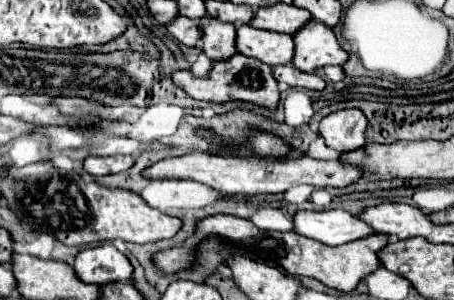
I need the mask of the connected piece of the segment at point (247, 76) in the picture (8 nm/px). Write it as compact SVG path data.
M235 53L235 57L231 57L231 61L213 61L213 67L207 77L197 77L191 69L179 69L179 71L171 73L171 79L189 97L199 99L199 101L225 103L231 99L241 99L241 101L251 101L255 105L263 105L263 107L271 107L271 109L279 101L279 89L277 89L277 81L273 79L271 67L261 63L259 59L251 59L241 53Z

